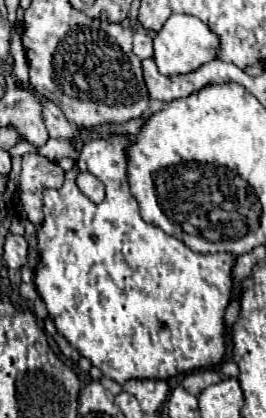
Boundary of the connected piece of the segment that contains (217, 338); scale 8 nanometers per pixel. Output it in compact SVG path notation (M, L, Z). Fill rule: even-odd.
M120 136L118 138L98 138L98 140L92 140L92 142L84 144L82 150L80 150L78 162L74 164L74 168L70 172L66 172L66 180L64 180L62 188L46 190L44 192L44 222L42 222L40 230L38 230L40 264L36 268L36 278L34 278L36 290L38 290L40 298L46 302L48 314L52 316L58 332L74 348L78 348L84 358L88 358L94 366L98 366L104 376L116 380L118 384L124 384L126 380L132 380L132 378L166 380L166 378L172 378L172 376L182 374L182 372L192 372L192 370L198 370L198 368L212 368L212 366L220 364L220 360L222 360L222 356L226 352L226 344L224 344L224 310L226 310L226 306L230 302L234 256L228 254L228 252L218 252L218 254L198 254L198 252L192 252L188 246L184 246L184 242L168 236L158 226L144 222L142 216L140 216L138 202L130 194L130 190L128 190L128 180L126 180L126 148L128 148L128 144ZM82 172L94 174L106 186L106 198L104 198L102 204L90 202L78 190L76 178Z

